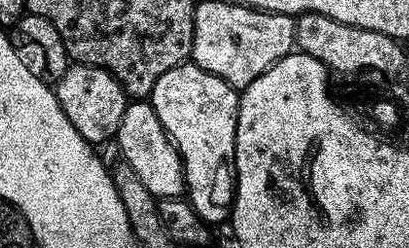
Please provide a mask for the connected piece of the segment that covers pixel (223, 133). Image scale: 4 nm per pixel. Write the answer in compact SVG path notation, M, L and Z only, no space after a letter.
M193 63L177 65L172 71L164 71L156 79L156 87L149 95L151 107L156 111L156 119L164 127L166 134L182 157L182 173L186 176L186 192L190 206L204 219L206 224L217 227L222 220L231 216L234 208L234 148L236 147L236 123L238 122L239 94L227 81L204 71Z

